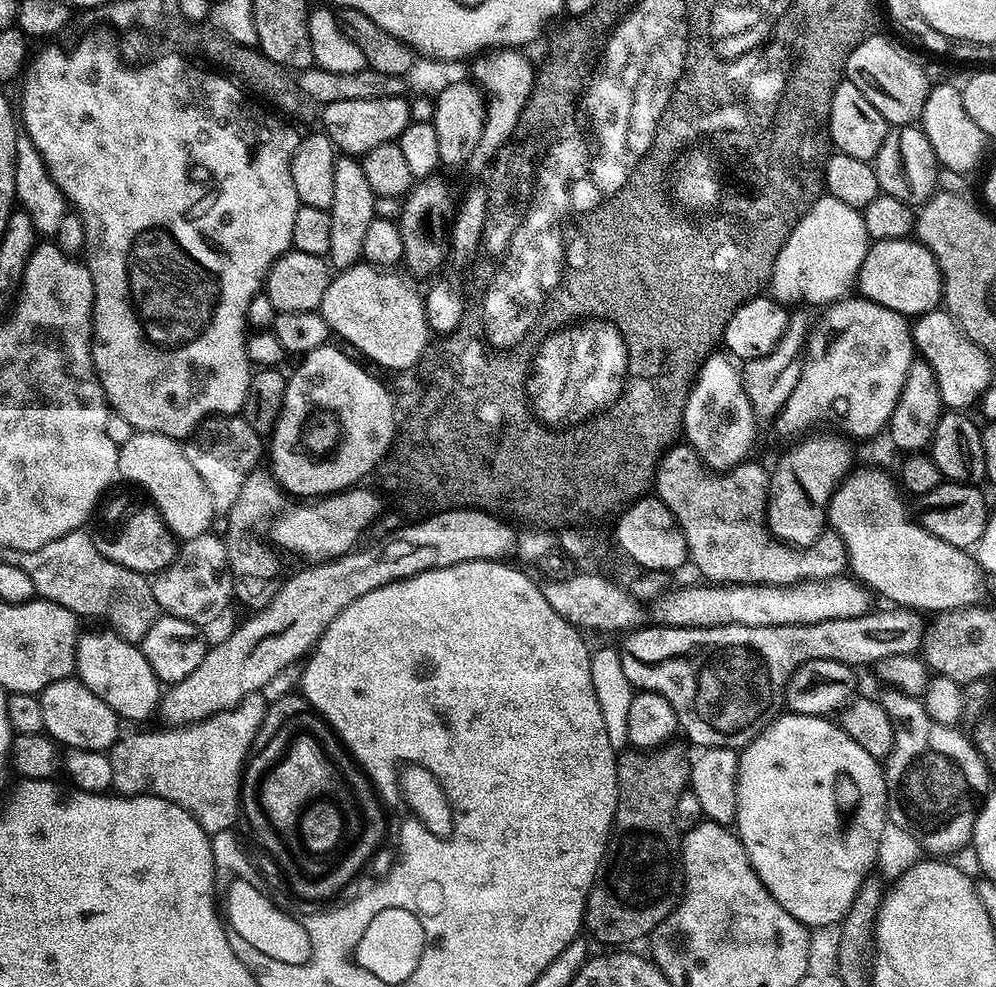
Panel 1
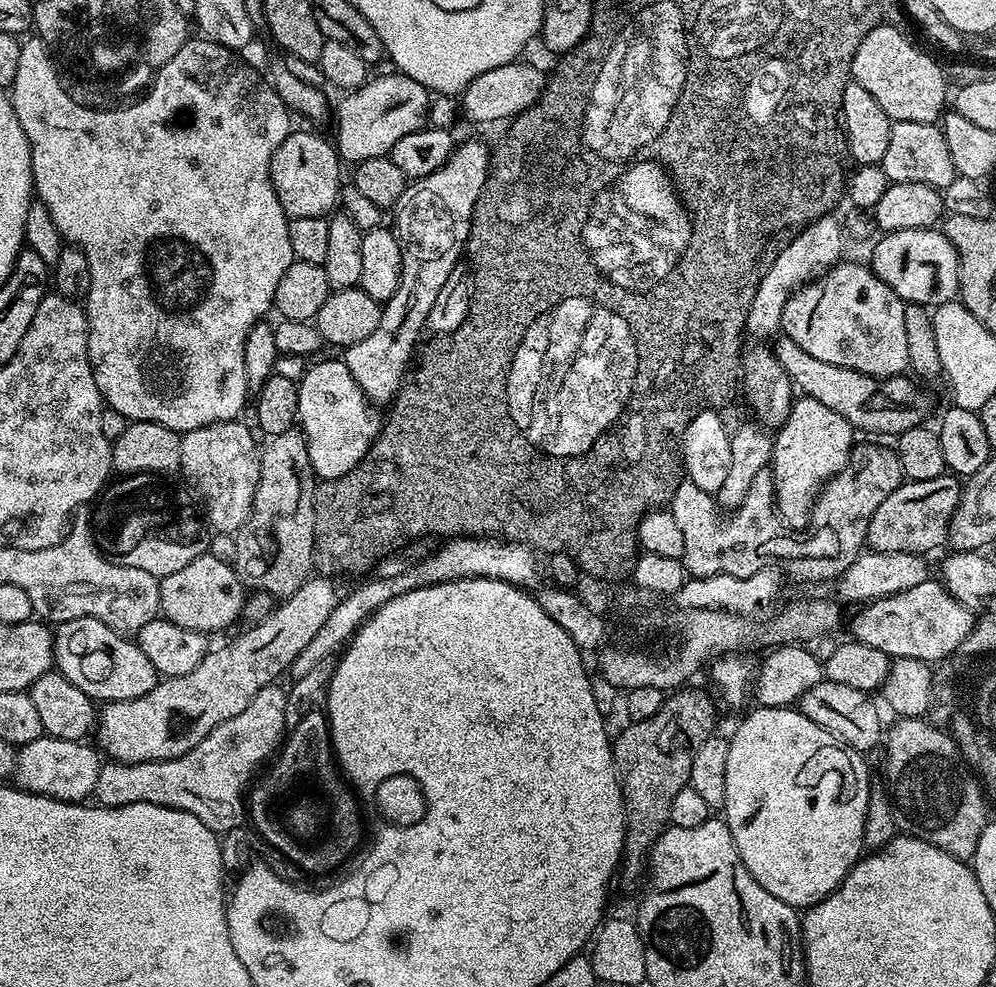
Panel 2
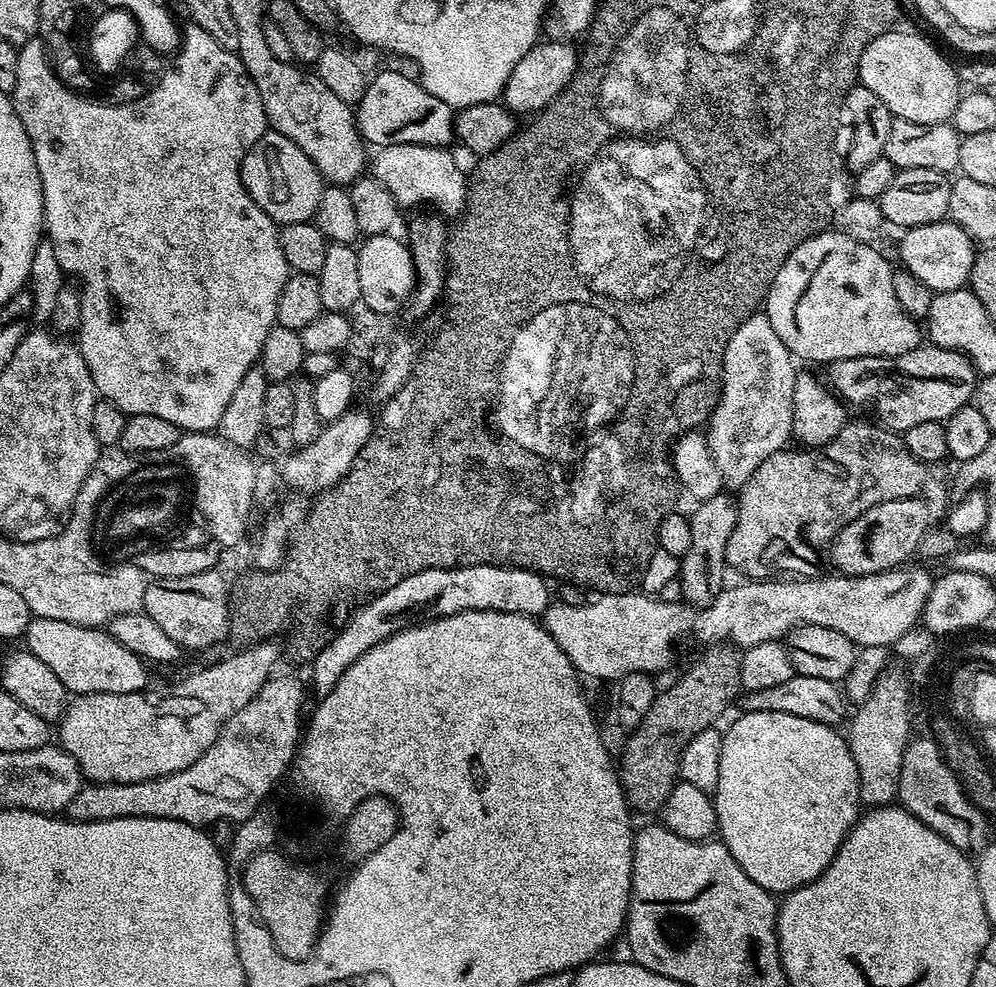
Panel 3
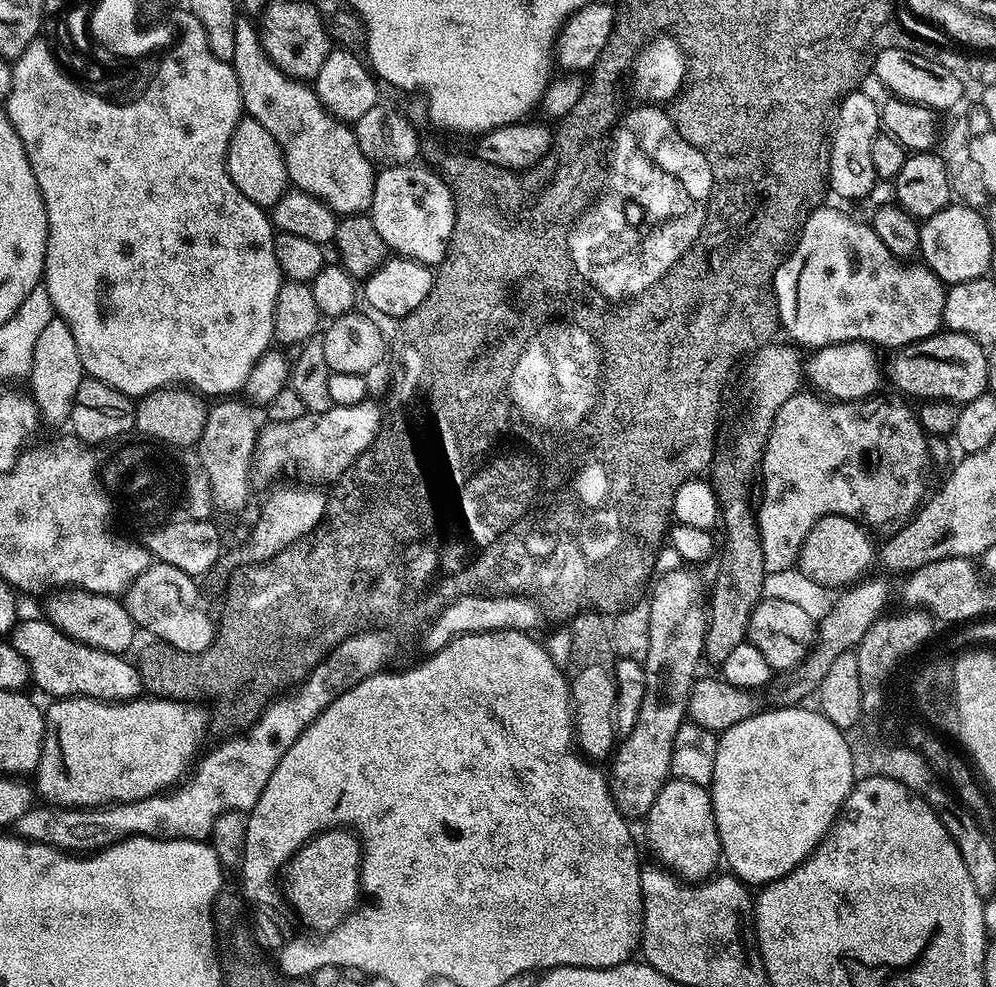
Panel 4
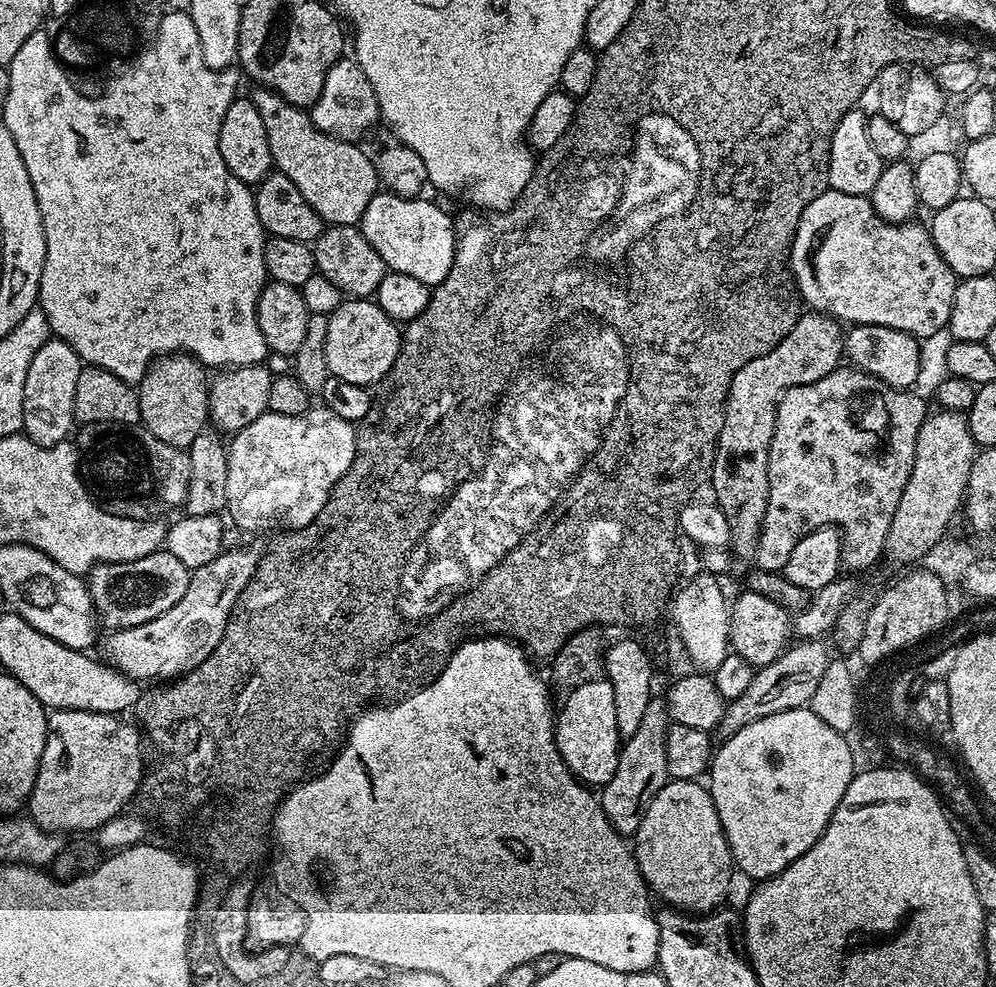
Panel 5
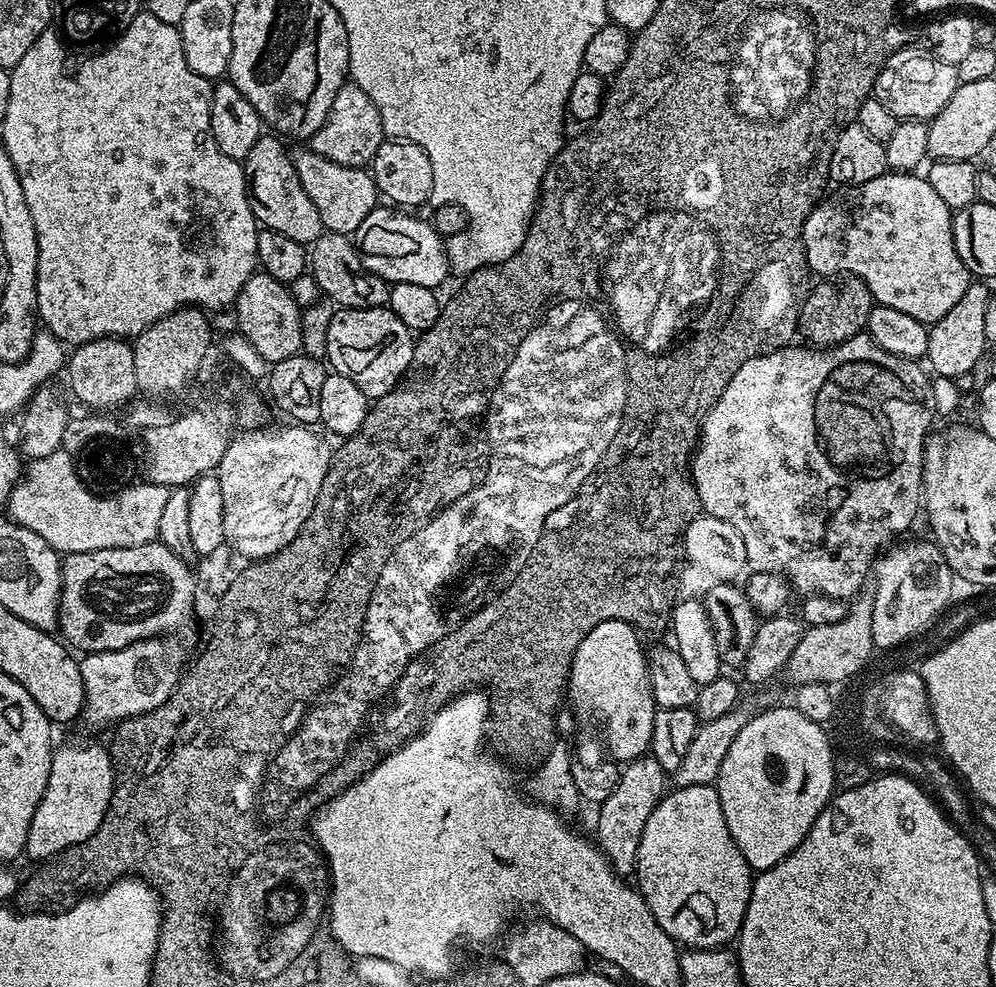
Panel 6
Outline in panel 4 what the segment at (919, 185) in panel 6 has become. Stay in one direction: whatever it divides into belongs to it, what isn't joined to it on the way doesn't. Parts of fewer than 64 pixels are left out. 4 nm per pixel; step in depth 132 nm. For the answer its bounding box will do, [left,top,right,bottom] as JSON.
[772,206,946,350]

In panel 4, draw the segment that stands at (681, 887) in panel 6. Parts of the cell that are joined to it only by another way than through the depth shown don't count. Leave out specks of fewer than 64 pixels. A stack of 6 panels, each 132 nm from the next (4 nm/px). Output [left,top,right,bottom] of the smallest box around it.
[646,778,722,882]

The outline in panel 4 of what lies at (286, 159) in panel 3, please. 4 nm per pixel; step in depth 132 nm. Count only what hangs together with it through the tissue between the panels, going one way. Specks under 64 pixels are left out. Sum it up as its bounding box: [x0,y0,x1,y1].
[228,118,290,210]

